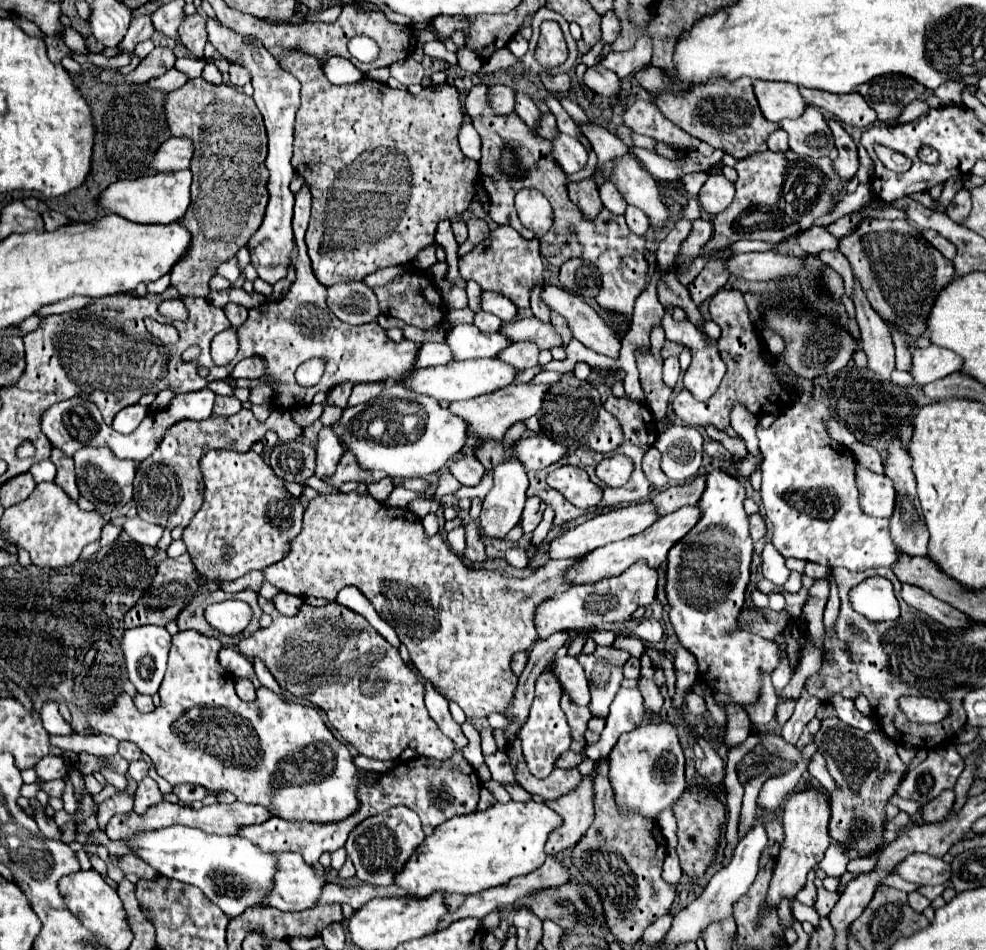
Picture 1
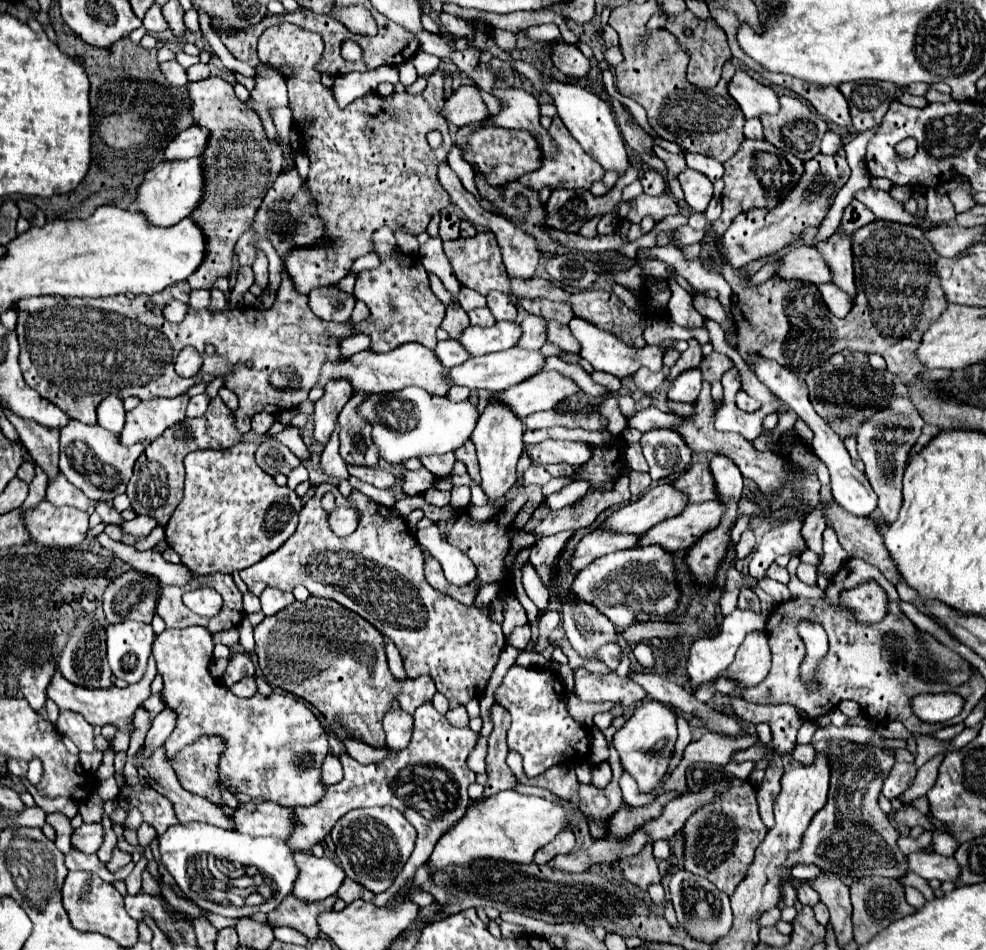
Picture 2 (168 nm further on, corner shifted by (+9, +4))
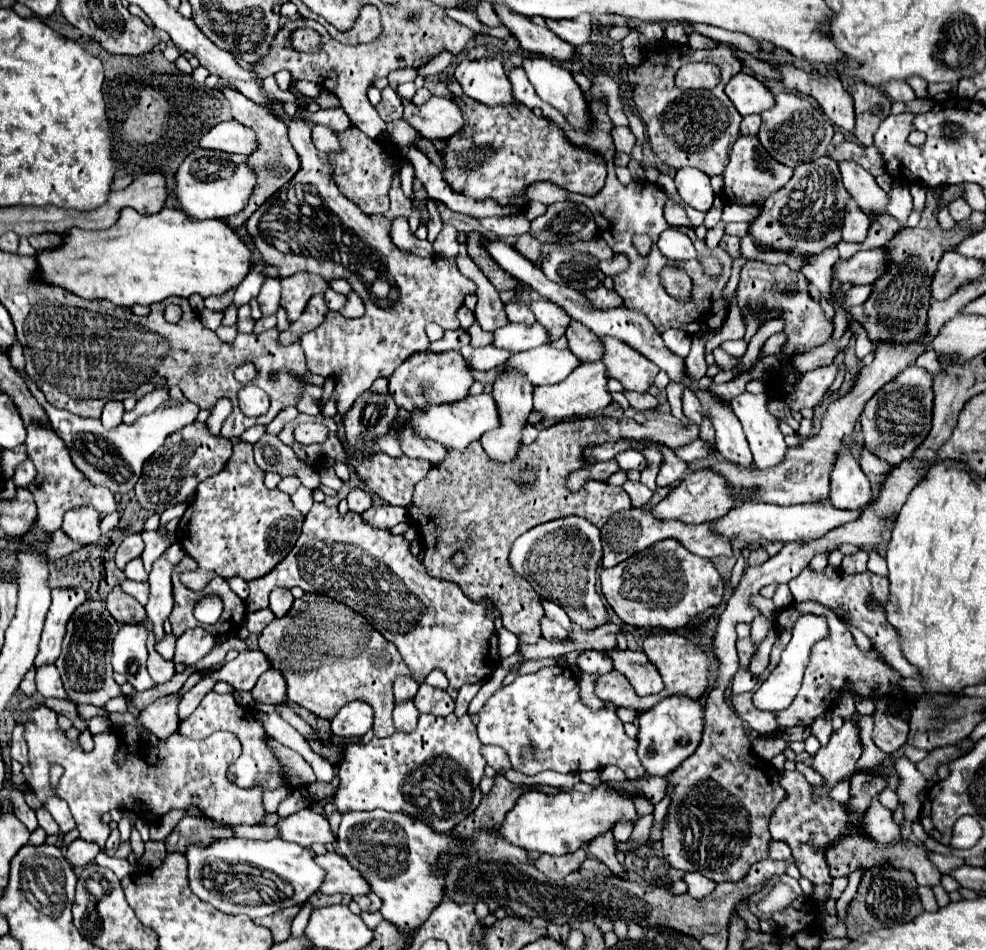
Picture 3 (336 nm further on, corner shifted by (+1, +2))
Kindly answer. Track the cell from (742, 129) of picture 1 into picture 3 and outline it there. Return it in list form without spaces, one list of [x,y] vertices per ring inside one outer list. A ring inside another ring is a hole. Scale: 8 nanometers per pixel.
[[[718,44],[712,50],[692,50],[688,46],[670,46],[668,50],[670,66],[662,66],[654,62],[654,50],[644,58],[644,64],[628,68],[628,82],[636,84],[632,90],[632,100],[640,118],[644,120],[648,142],[652,152],[662,160],[664,166],[680,170],[686,166],[698,168],[708,176],[716,176],[724,172],[728,164],[728,150],[732,142],[740,136],[742,116],[734,108],[734,104],[724,94],[726,82],[742,70],[742,64],[732,56],[728,44]],[[688,62],[708,62],[720,68],[720,84],[710,90],[680,90],[674,86],[674,76],[678,66]]]

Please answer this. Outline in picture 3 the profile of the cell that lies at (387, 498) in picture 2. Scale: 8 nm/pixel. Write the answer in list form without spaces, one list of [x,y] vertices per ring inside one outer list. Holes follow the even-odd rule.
[[[360,488],[350,490],[350,494],[348,494],[348,506],[350,506],[352,512],[362,514],[362,512],[366,512],[372,506],[372,496],[366,490],[360,490]]]

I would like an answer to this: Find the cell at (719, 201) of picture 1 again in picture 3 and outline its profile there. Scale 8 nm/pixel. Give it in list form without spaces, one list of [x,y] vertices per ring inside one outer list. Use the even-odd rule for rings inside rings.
[[[684,168],[676,172],[674,182],[676,182],[676,190],[684,204],[700,212],[710,210],[714,202],[714,190],[710,186],[710,178],[704,172],[696,168]]]

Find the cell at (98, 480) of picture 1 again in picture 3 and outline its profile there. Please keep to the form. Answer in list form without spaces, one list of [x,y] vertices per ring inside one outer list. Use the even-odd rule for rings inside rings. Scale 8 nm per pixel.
[[[24,374],[24,378],[26,378],[26,384],[28,384],[32,396],[46,410],[48,420],[52,424],[52,430],[66,442],[66,446],[70,450],[70,456],[72,456],[72,462],[76,464],[76,468],[82,474],[86,474],[86,478],[90,478],[90,482],[108,486],[114,494],[116,492],[120,492],[120,494],[132,492],[136,480],[142,474],[142,464],[154,454],[154,450],[158,450],[164,444],[164,440],[170,434],[174,434],[180,428],[192,424],[196,420],[198,412],[200,412],[200,408],[196,408],[188,400],[168,398],[152,414],[144,414],[144,416],[136,418],[134,424],[130,424],[130,426],[120,424],[120,426],[116,426],[112,430],[106,430],[100,420],[80,418],[76,414],[70,414],[68,410],[54,408],[52,404],[46,402],[44,394],[38,390],[36,384],[32,384],[32,380],[26,374]]]

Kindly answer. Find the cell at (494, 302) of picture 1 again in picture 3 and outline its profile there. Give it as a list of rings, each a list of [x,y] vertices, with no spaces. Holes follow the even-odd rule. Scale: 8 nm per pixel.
[[[514,300],[514,302],[506,304],[506,314],[508,314],[510,322],[522,322],[522,324],[536,322],[530,306],[524,304],[524,302],[520,302],[520,300]]]

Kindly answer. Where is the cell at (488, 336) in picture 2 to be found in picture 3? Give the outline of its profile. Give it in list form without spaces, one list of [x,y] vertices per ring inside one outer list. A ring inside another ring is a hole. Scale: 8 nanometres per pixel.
[[[508,324],[494,332],[494,346],[504,346],[506,350],[522,352],[532,350],[536,346],[542,346],[550,340],[546,328],[542,324]]]

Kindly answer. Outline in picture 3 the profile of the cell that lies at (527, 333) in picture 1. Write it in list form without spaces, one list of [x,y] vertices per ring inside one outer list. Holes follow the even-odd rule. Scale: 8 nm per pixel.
[[[572,320],[568,330],[566,330],[566,338],[568,338],[568,348],[582,362],[602,360],[602,356],[604,356],[602,340],[596,334],[592,334],[592,330],[588,330],[588,326],[584,326],[582,322]]]

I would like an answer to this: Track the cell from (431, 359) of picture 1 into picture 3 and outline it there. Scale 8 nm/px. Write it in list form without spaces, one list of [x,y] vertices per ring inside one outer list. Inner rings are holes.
[[[464,346],[462,350],[462,356],[466,358],[468,366],[472,370],[492,370],[492,368],[500,368],[510,352],[504,350],[504,348],[498,348],[498,346],[484,346],[484,348],[472,348],[472,346]]]

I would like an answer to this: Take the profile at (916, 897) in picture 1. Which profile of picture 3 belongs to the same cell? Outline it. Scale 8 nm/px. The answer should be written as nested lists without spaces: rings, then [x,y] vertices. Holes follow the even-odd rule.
[[[920,886],[920,888],[918,888],[918,894],[920,894],[922,906],[924,906],[926,912],[936,912],[936,910],[938,910],[938,904],[936,904],[936,898],[934,898],[932,888],[928,888],[928,886]]]

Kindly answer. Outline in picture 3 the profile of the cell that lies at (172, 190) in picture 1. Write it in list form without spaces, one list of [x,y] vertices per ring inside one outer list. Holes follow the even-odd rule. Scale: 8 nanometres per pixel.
[[[196,148],[178,168],[178,200],[182,204],[182,212],[186,212],[192,220],[210,220],[210,218],[230,218],[244,210],[248,198],[256,186],[256,174],[248,166],[246,156],[214,152],[206,148]]]

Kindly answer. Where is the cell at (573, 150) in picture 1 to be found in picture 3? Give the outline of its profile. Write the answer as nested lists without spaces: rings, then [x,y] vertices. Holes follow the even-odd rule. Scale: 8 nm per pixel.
[[[496,58],[464,60],[456,66],[454,78],[460,82],[462,92],[482,104],[498,106],[500,102],[512,102],[510,80]]]

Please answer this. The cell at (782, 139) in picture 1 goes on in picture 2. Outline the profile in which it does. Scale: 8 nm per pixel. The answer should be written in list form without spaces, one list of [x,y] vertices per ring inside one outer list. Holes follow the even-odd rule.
[[[760,118],[746,120],[746,124],[744,124],[744,134],[746,134],[746,138],[750,138],[750,140],[764,140],[764,126],[762,126]]]

